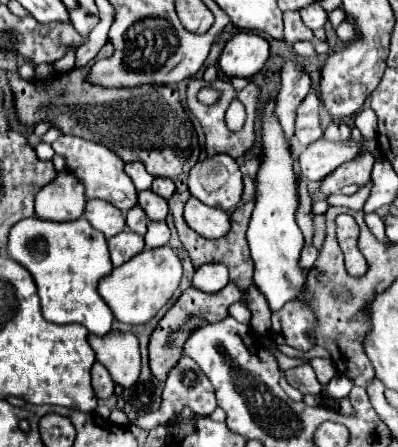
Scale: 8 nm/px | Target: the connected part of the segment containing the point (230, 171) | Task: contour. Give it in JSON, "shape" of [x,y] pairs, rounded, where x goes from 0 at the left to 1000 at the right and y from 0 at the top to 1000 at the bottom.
{"shape":[[[540,345],[500,358],[475,389],[475,425],[520,461],[585,470],[606,447],[606,385],[570,345]]]}

